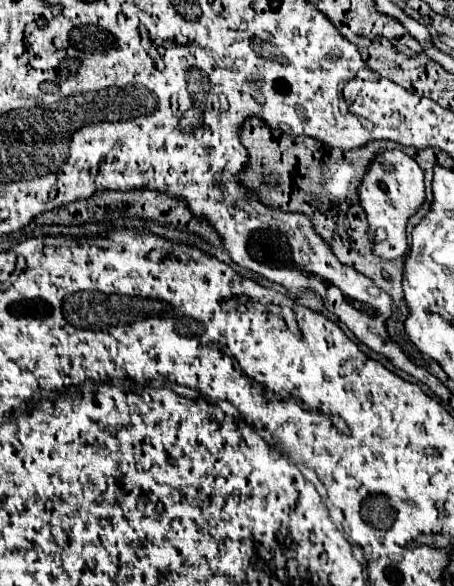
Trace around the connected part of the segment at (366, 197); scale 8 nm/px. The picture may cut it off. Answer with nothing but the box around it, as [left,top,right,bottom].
[358,150,424,260]

